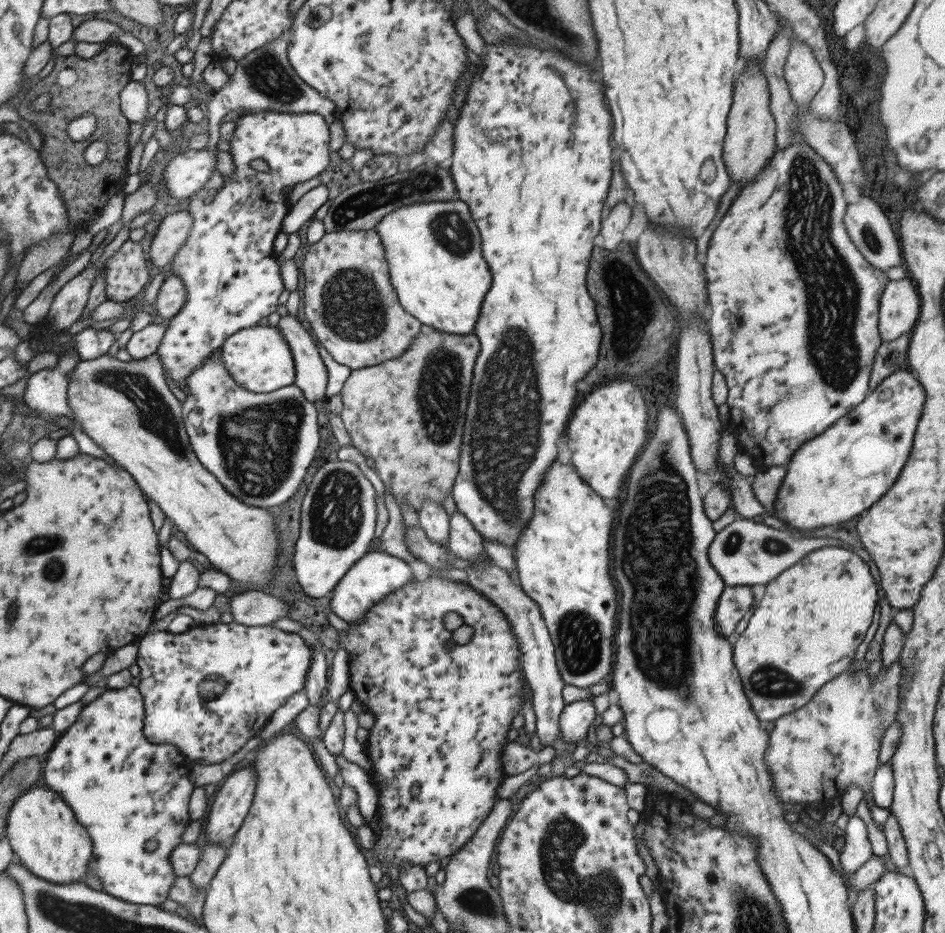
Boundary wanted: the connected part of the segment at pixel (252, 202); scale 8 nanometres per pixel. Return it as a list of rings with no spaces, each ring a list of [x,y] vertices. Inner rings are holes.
[[[267,110],[267,112],[239,113],[233,116],[233,120],[235,122],[235,132],[233,132],[233,136],[231,136],[231,140],[229,140],[229,154],[231,154],[234,166],[233,173],[230,177],[223,178],[221,188],[216,193],[212,194],[213,200],[209,204],[203,203],[205,196],[208,196],[207,191],[204,188],[199,189],[197,193],[188,197],[189,202],[185,211],[193,217],[191,233],[189,234],[189,237],[186,238],[183,247],[176,253],[172,262],[166,268],[173,270],[175,272],[175,277],[179,277],[179,279],[183,281],[186,291],[186,302],[184,308],[181,308],[181,311],[177,312],[175,316],[165,320],[165,334],[161,336],[161,342],[159,342],[159,346],[157,346],[155,353],[159,355],[159,363],[162,366],[162,371],[167,371],[170,379],[173,380],[177,388],[183,388],[187,376],[189,376],[193,370],[196,370],[198,366],[203,364],[205,359],[207,359],[217,347],[220,347],[228,336],[231,336],[242,328],[256,325],[261,318],[265,318],[268,314],[275,312],[277,299],[284,289],[281,277],[279,277],[278,274],[278,262],[272,251],[274,238],[279,233],[281,222],[285,220],[288,210],[287,198],[285,197],[286,193],[283,192],[283,188],[285,186],[294,186],[297,182],[305,182],[305,180],[317,176],[317,174],[321,173],[321,171],[327,167],[327,163],[329,163],[329,131],[327,124],[323,122],[323,118],[317,114],[311,114],[311,112],[303,112],[303,114],[295,114],[295,112],[281,114],[281,112],[271,112],[271,110]],[[257,158],[263,160],[263,162],[268,165],[269,170],[267,170],[267,172],[260,172],[259,170],[251,168],[249,165],[251,164],[251,160],[257,160]]]

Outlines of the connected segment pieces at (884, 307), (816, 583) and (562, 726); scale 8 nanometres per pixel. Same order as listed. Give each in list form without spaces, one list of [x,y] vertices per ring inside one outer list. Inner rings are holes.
[[[908,276],[889,280],[881,291],[878,307],[877,330],[881,342],[909,333],[919,316],[919,307],[916,287]]]
[[[826,546],[805,554],[797,564],[765,583],[765,592],[753,608],[743,632],[732,647],[732,661],[745,697],[759,721],[775,721],[805,706],[811,696],[853,660],[855,648],[863,640],[878,601],[876,575],[870,561],[851,549]]]
[[[577,700],[564,704],[559,716],[559,738],[567,743],[578,743],[591,734],[589,726],[595,718],[596,711],[589,700]]]

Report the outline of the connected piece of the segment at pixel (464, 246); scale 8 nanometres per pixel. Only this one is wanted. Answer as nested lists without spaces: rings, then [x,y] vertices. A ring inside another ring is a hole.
[[[456,199],[447,202],[417,202],[401,206],[385,214],[374,228],[385,250],[389,283],[395,289],[403,311],[415,317],[421,324],[445,334],[471,334],[480,307],[489,290],[491,274],[482,258],[480,237],[467,205]]]

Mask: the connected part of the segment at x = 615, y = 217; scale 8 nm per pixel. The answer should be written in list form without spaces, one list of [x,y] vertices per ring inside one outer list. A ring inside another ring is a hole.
[[[619,202],[609,208],[609,212],[601,216],[600,232],[603,249],[614,252],[622,242],[623,230],[629,224],[631,209],[625,202]]]

